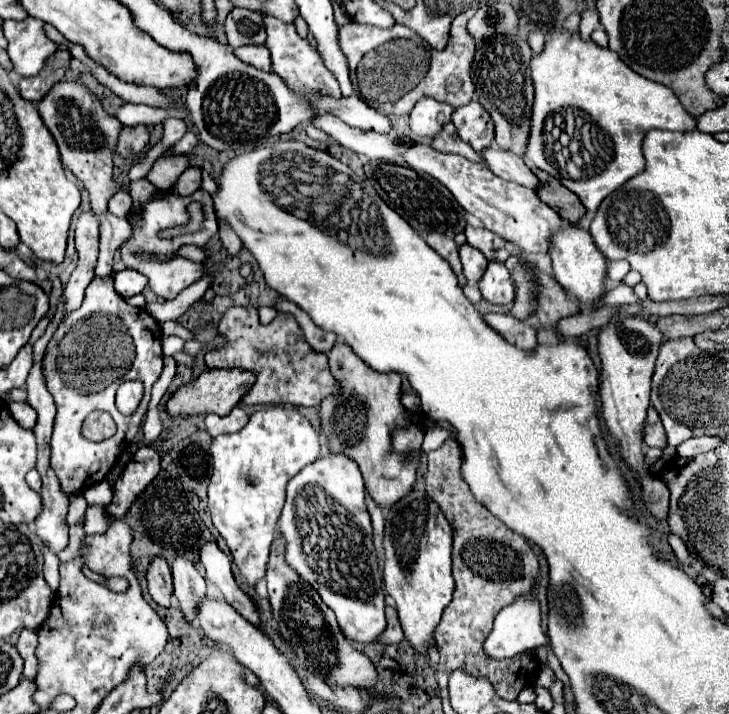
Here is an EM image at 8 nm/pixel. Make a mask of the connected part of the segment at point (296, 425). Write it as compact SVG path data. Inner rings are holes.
M270 404L254 412L240 432L216 436L210 452L212 474L208 486L208 508L212 522L226 540L240 574L250 586L254 586L266 574L276 520L286 500L286 484L304 466L318 458L318 432L294 406Z

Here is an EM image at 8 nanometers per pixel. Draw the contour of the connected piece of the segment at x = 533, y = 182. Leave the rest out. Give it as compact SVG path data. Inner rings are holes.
M492 146L482 156L484 156L488 168L502 180L512 180L512 182L532 188L532 190L538 190L544 186L544 182L538 180L538 176L534 176L534 172L516 154L510 154L510 152L504 152L504 150L498 150L496 146Z

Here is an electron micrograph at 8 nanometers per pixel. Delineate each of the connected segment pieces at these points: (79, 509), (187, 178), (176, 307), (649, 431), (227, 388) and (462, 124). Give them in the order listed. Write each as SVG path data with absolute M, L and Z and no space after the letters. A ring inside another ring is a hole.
M82 492L80 494L74 494L72 498L70 498L70 512L68 512L68 524L76 524L82 516L84 516L84 512L86 512L86 500L84 500L84 496L82 496Z
M188 168L174 184L174 188L182 196L188 196L188 194L194 194L200 188L200 184L202 184L202 168Z
M204 276L202 280L198 280L196 284L188 286L186 290L182 290L174 300L166 300L166 302L154 302L154 304L146 304L146 312L156 320L156 322L166 322L166 320L178 320L194 302L198 302L204 292L212 286L212 276Z
M652 406L648 408L648 416L646 416L646 424L644 424L642 434L644 434L644 442L652 448L666 448L668 446L662 420L660 420L658 412Z
M214 368L200 374L198 380L182 386L168 402L168 412L172 416L190 416L190 414L220 414L226 416L240 400L248 394L252 384L256 382L256 374L242 368Z
M478 100L456 108L452 114L452 122L458 128L460 138L468 142L476 152L482 152L488 146L492 146L494 122Z

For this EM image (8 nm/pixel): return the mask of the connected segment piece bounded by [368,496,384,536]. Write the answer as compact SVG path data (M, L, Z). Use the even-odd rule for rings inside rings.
M368 496L368 510L370 510L370 516L372 516L372 526L374 526L374 532L378 536L382 536L384 532L384 516L380 512L380 508L376 508L376 504L372 504L372 498Z

